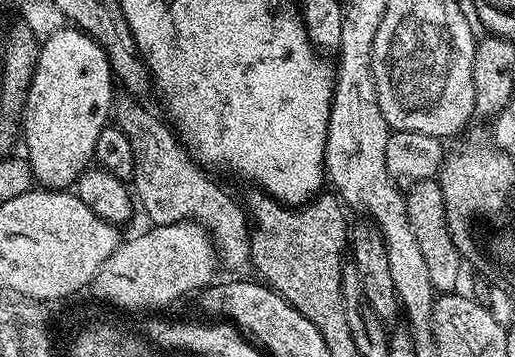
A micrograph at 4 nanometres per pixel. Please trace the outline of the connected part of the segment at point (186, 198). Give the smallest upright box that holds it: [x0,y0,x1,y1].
[111,96,251,266]

